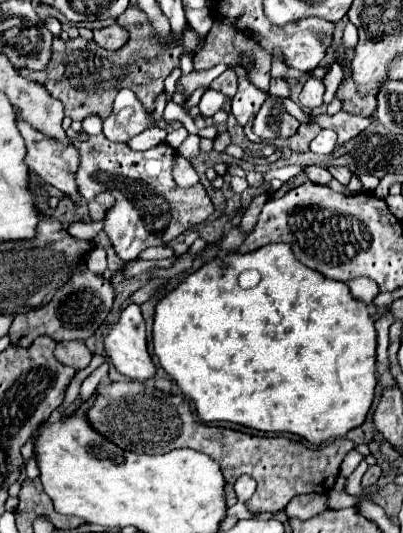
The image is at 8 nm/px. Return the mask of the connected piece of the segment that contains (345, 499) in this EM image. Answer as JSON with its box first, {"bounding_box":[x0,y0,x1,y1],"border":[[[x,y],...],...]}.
{"bounding_box":[328,491,358,510],"border":[[[330,491],[328,494],[328,508],[339,510],[355,506],[358,503],[356,497],[348,495],[346,492]]]}

